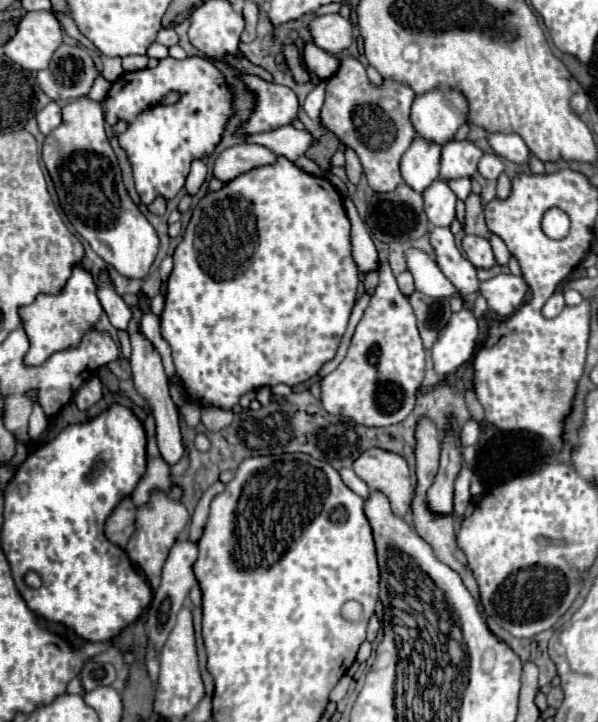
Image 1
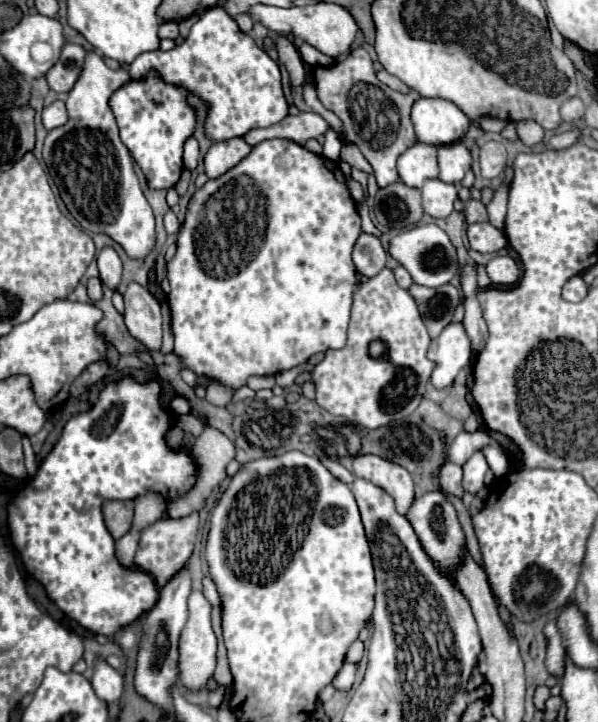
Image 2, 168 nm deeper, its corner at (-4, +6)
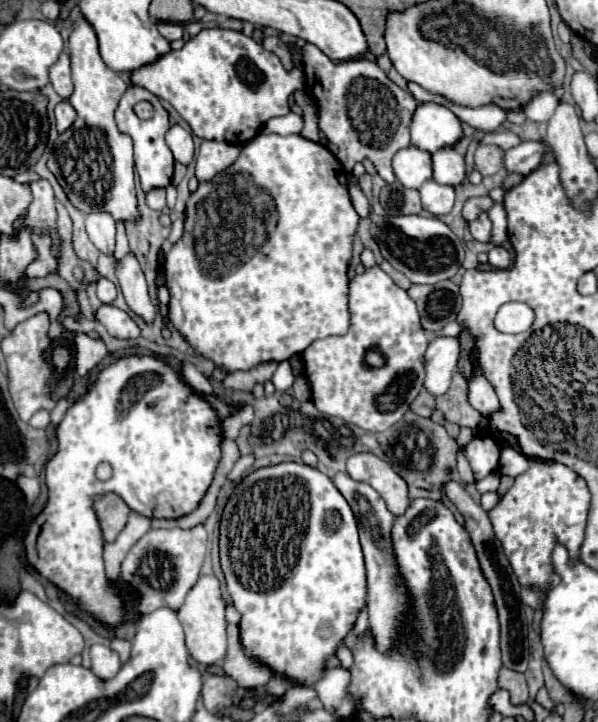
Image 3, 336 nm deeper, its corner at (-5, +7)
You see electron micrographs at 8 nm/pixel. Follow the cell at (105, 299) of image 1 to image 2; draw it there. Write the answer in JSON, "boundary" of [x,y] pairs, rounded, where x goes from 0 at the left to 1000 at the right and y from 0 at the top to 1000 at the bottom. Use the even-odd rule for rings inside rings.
{"boundary":[[[171,342],[164,350],[164,373],[174,395],[194,400],[204,384],[204,361],[187,342]]]}

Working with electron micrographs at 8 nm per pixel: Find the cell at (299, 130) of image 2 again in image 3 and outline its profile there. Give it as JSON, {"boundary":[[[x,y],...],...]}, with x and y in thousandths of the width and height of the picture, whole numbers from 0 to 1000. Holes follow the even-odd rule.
{"boundary":[[[510,61],[507,86],[513,105],[510,125],[533,150],[533,180],[547,188],[550,197],[567,202],[567,224],[574,227],[577,238],[587,238],[594,224],[617,219],[627,227],[634,244],[647,255],[657,255],[661,241],[654,233],[654,219],[661,211],[687,199],[684,175],[697,150],[694,136],[654,114],[644,100],[614,80],[554,86],[530,64]]]}

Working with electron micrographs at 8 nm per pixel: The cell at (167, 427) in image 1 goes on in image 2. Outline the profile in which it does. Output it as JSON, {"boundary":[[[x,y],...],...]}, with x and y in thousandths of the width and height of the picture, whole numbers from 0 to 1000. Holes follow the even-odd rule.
{"boundary":[[[217,392],[207,403],[207,445],[214,458],[241,475],[244,483],[261,486],[271,475],[271,434],[268,420],[251,403],[231,392]]]}

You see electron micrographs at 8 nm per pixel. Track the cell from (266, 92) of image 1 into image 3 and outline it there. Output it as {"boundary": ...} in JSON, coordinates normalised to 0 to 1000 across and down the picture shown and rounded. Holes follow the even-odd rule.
{"boundary":[[[360,36],[360,39],[336,42],[316,58],[309,58],[303,69],[286,69],[266,78],[259,86],[229,94],[226,100],[219,100],[219,114],[249,122],[269,139],[286,141],[296,150],[296,155],[316,169],[326,188],[339,194],[360,194],[360,197],[410,199],[413,194],[423,194],[440,180],[450,163],[473,161],[483,155],[480,139],[497,122],[507,122],[510,102],[497,94],[487,102],[480,102],[470,83],[460,75],[446,72],[423,53],[396,42]]]}

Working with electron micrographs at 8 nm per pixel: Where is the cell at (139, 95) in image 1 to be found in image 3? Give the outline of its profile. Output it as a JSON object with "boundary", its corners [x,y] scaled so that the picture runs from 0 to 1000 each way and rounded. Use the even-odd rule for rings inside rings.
{"boundary":[[[216,119],[212,127],[206,130],[199,147],[196,147],[196,155],[192,155],[192,166],[196,166],[196,175],[199,175],[199,183],[202,186],[216,186],[219,194],[222,194],[222,202],[226,202],[226,235],[236,247],[236,260],[242,266],[256,263],[256,260],[276,260],[286,255],[286,244],[289,244],[289,235],[293,235],[293,222],[289,222],[289,213],[276,197],[276,186],[283,183],[286,172],[283,172],[283,155],[269,147],[266,136],[259,130],[253,130],[249,125],[236,122],[236,119]],[[236,139],[249,139],[256,147],[259,147],[259,161],[249,163],[249,166],[236,166],[222,147]]]}

